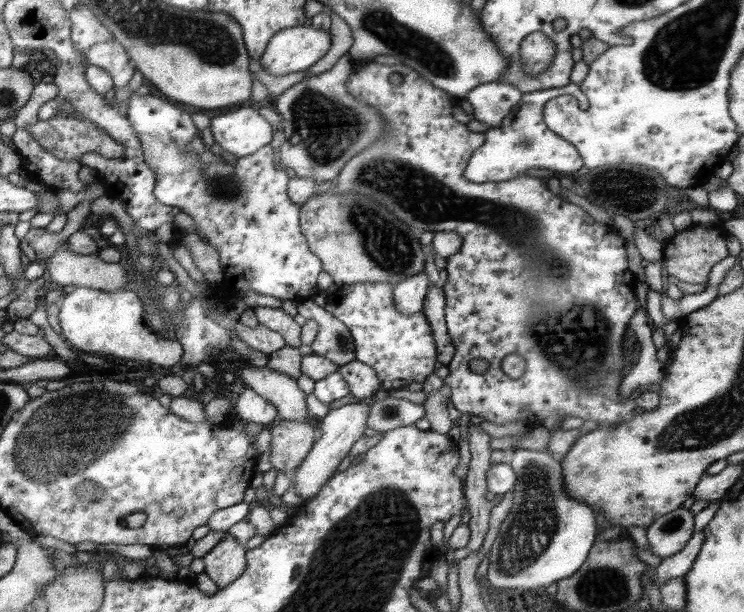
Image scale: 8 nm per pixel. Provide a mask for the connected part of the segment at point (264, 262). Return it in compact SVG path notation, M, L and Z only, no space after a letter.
M134 91L130 98L125 116L140 138L144 160L156 172L157 181L153 190L156 201L166 206L176 206L181 212L192 216L201 234L208 239L207 244L216 248L224 275L224 281L218 288L234 287L240 294L256 291L293 301L294 298L310 298L321 292L316 286L316 278L322 272L323 262L310 250L301 228L300 205L287 194L291 172L276 165L273 148L270 145L260 148L255 154L238 159L236 165L230 165L217 150L208 149L202 142L188 112L151 94L140 98Z

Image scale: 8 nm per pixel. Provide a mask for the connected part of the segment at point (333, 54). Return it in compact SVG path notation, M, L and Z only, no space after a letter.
M336 13L331 14L331 48L318 63L310 67L304 79L316 76L321 72L330 70L343 53L348 53L354 44L352 29L347 22L344 22Z

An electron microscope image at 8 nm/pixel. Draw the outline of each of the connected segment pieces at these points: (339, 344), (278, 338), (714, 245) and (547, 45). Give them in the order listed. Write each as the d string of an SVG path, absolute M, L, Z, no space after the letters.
M313 300L298 301L297 310L307 320L313 319L319 324L318 334L314 342L310 343L308 351L327 358L338 366L351 363L356 358L355 339L351 329L339 317Z
M238 320L234 326L234 332L244 344L248 344L252 350L262 352L262 354L270 355L287 346L284 337L279 332L268 328L260 322L251 328Z
M692 225L690 228L676 232L665 242L663 248L664 266L669 276L688 282L688 284L706 284L710 268L728 257L726 250L726 233L721 226L705 227Z
M535 32L524 39L523 69L527 76L537 76L548 70L557 54L555 42L543 32Z

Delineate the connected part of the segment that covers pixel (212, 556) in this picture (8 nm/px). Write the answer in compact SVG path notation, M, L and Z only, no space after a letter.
M226 536L201 559L205 572L217 584L224 588L235 582L247 570L247 549L235 537Z

